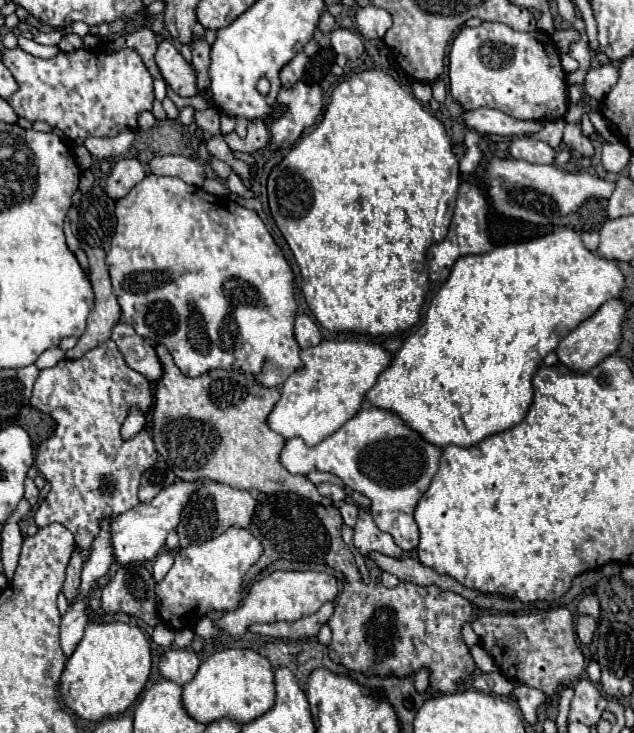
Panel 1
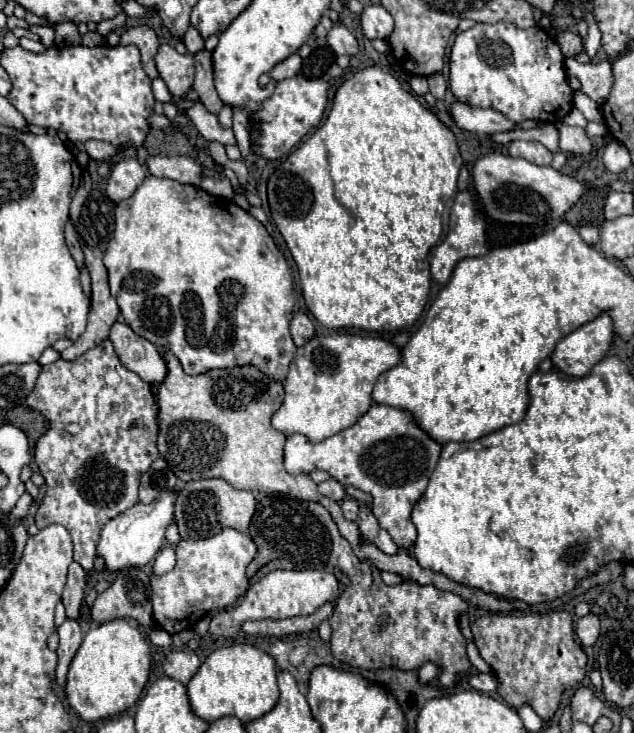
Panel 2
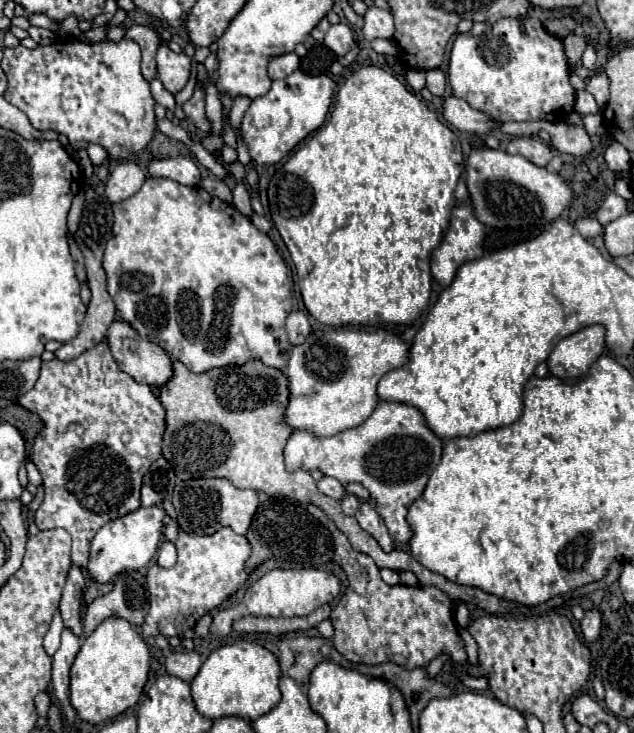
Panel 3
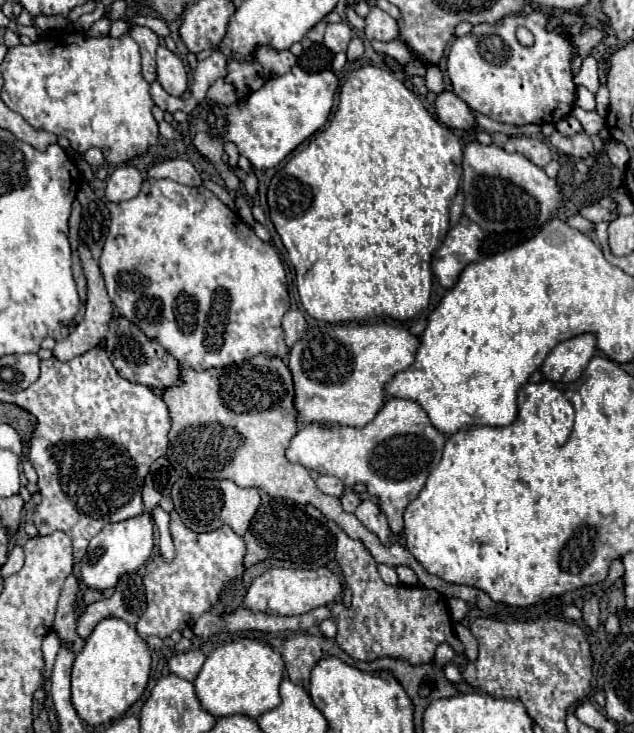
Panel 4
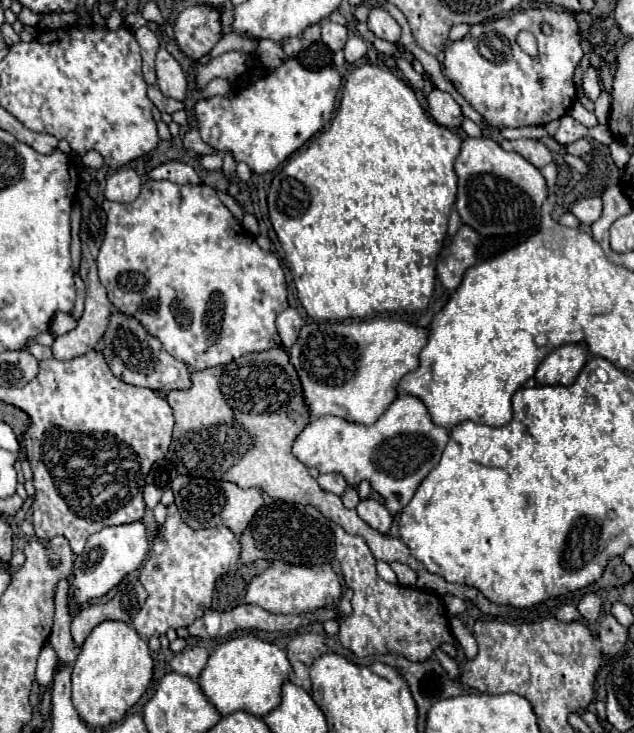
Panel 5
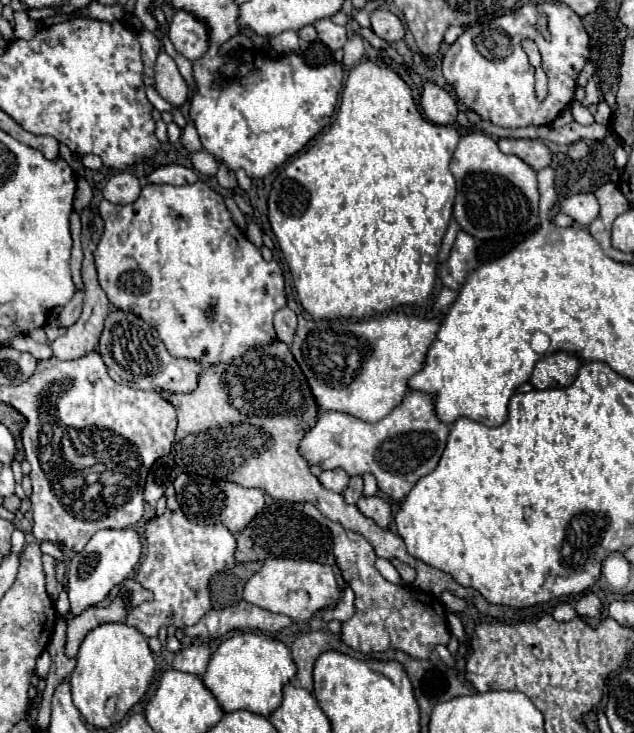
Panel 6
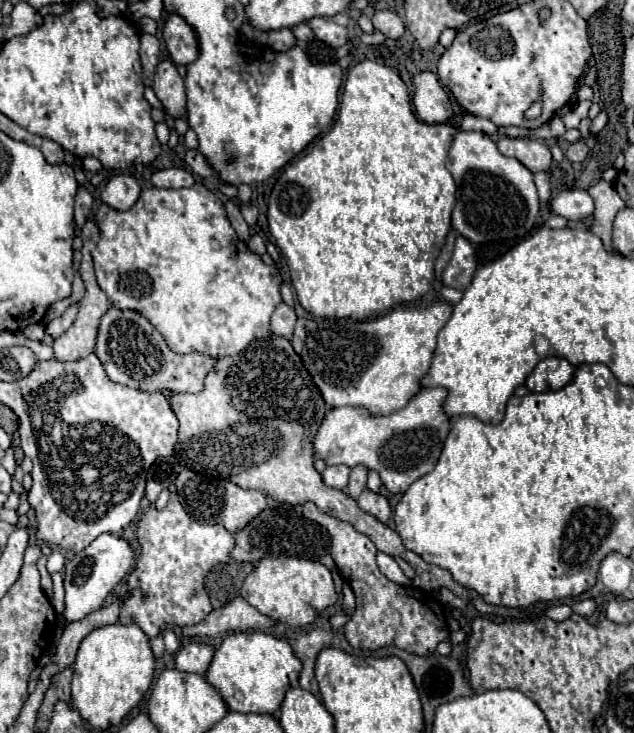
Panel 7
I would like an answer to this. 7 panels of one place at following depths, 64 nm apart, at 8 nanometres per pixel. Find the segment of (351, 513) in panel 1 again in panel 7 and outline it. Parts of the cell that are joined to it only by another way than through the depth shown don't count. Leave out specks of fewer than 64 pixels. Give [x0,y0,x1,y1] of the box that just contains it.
[346,466,368,500]

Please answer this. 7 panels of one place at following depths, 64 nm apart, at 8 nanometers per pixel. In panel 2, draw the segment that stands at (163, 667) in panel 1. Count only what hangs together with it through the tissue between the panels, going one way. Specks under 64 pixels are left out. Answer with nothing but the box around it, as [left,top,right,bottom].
[164,650,200,684]

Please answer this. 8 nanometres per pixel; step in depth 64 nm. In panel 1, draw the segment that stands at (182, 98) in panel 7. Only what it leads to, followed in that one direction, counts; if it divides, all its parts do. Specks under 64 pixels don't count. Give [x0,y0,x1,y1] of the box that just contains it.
[156,40,198,96]

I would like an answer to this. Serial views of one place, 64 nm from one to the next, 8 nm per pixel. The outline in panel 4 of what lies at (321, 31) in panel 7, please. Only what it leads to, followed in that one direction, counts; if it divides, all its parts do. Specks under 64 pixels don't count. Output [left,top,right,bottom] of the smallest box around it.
[324,22,352,52]

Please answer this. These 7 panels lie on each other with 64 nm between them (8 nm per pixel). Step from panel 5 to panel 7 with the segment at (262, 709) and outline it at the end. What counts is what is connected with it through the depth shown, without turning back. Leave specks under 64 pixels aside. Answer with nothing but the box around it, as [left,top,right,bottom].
[206,632,302,714]

